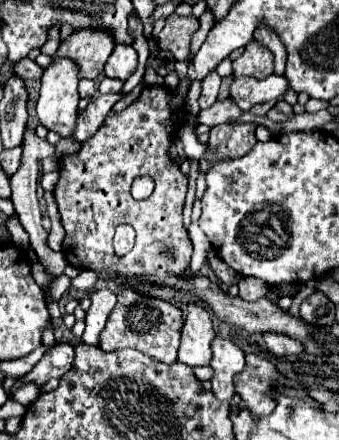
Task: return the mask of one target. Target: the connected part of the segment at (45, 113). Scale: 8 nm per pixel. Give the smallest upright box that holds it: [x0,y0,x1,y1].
[37,59,79,137]

